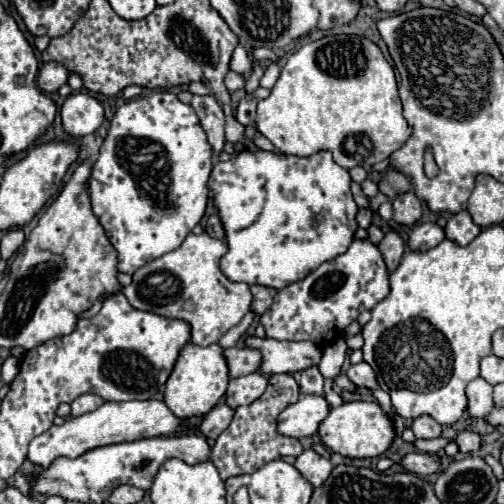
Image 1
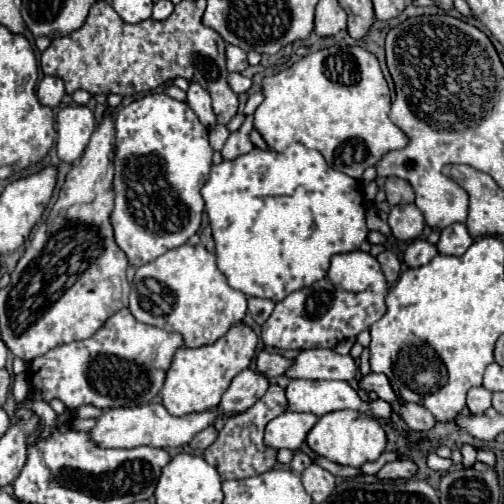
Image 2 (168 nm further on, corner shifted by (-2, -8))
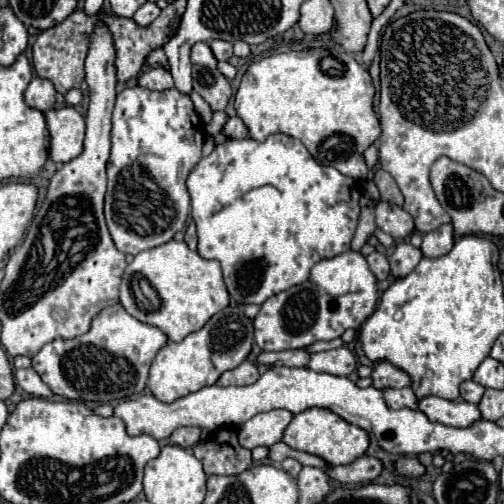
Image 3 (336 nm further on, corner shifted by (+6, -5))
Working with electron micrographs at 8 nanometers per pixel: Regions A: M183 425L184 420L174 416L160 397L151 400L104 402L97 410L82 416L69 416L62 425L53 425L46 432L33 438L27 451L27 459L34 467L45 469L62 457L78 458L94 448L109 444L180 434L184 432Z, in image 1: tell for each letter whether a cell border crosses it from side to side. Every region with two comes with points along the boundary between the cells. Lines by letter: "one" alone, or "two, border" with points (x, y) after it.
A: one

